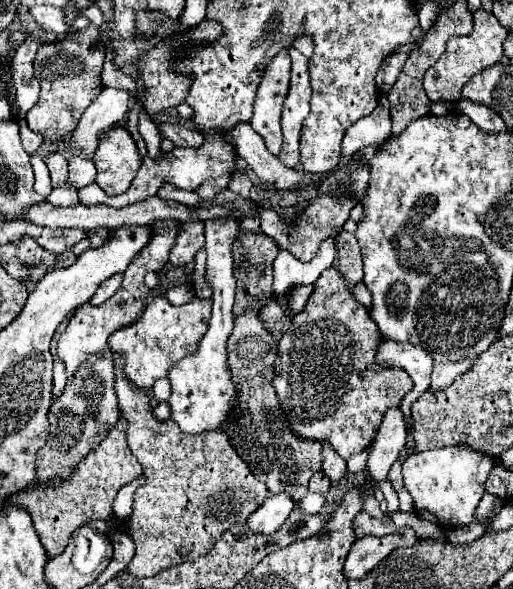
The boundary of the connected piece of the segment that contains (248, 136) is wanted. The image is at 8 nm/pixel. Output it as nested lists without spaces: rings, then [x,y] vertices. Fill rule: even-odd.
[[[250,123],[236,125],[230,137],[236,149],[240,151],[238,155],[260,177],[260,181],[274,183],[278,189],[292,189],[304,181],[302,171],[288,169],[276,155],[266,149],[264,139],[250,127]]]

